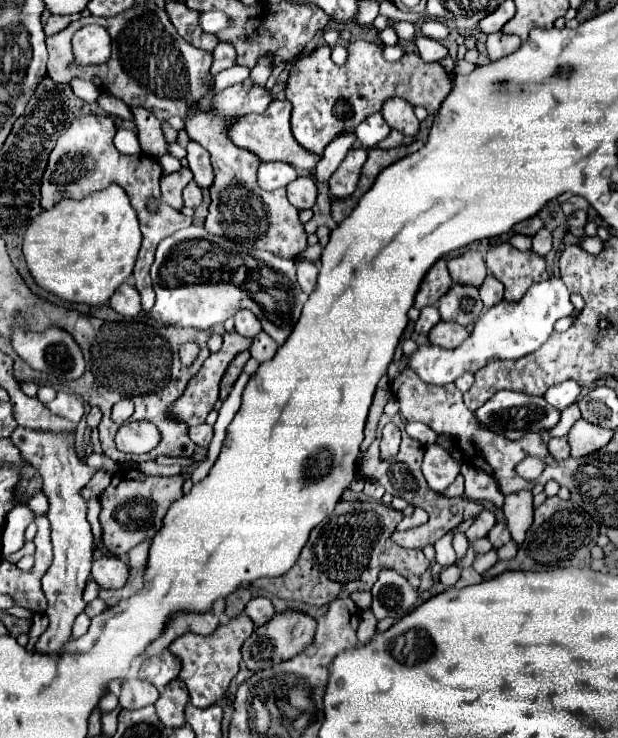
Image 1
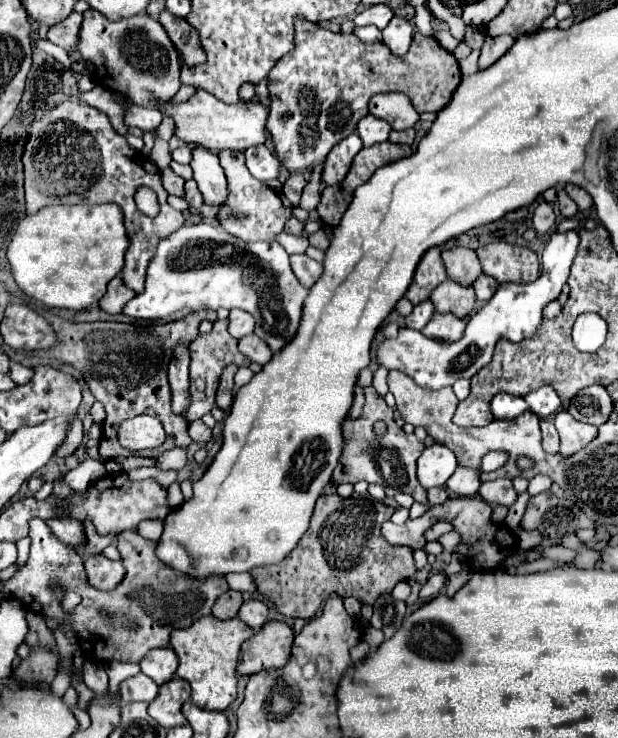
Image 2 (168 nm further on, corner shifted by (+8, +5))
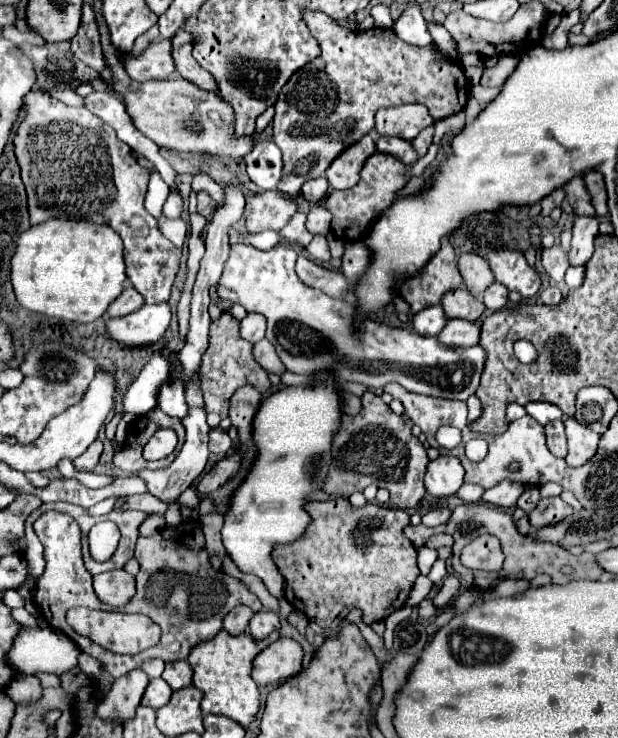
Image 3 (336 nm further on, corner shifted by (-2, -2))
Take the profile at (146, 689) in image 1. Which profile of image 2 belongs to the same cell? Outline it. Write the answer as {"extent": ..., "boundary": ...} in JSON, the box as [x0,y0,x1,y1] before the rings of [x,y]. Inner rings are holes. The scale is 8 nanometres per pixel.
{"extent":[120,674,158,702],"boundary":[[[136,674],[132,678],[126,678],[120,684],[120,696],[122,702],[136,702],[136,700],[144,700],[144,702],[152,702],[158,694],[158,686],[142,674]]]}

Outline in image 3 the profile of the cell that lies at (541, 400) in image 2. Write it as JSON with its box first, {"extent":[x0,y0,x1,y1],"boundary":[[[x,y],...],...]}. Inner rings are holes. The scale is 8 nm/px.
{"extent":[526,403,562,425],"boundary":[[[528,403],[526,405],[526,413],[530,417],[534,417],[542,425],[546,425],[546,423],[562,417],[562,411],[556,405],[552,405],[552,403]]]}

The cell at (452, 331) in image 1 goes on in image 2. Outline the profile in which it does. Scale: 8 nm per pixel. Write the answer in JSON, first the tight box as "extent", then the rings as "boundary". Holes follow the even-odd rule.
{"extent":[422,314,466,342],"boundary":[[[434,314],[430,324],[426,324],[426,328],[422,330],[422,334],[426,334],[428,338],[434,340],[444,340],[444,342],[456,342],[462,334],[464,334],[466,322],[462,318],[456,318],[454,314]]]}

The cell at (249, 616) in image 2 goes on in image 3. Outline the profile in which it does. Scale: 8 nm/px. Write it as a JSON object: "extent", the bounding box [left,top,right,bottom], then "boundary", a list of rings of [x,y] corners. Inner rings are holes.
{"extent":[250,611,280,639],"boundary":[[[260,611],[250,619],[250,635],[254,639],[266,639],[272,631],[280,629],[280,619],[272,611]]]}

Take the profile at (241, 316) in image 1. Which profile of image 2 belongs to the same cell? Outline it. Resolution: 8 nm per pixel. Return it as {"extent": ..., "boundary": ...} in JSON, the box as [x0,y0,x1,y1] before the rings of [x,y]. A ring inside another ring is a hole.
{"extent":[228,310,254,338],"boundary":[[[230,310],[230,326],[228,326],[228,332],[234,336],[234,338],[242,338],[242,336],[248,336],[254,332],[254,318],[244,312],[244,310]]]}

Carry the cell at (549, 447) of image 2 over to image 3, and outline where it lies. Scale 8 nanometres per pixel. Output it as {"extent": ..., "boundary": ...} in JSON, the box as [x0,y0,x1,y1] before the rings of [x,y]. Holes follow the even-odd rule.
{"extent":[546,419,566,457],"boundary":[[[560,419],[546,425],[546,441],[552,455],[566,457],[566,435],[564,435],[564,425]]]}

